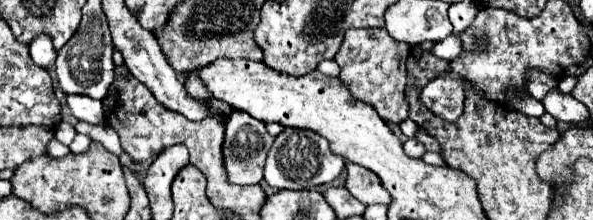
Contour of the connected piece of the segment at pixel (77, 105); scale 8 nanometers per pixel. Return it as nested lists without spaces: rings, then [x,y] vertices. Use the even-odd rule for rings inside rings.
[[[68,95],[66,99],[68,99],[68,107],[76,119],[92,123],[92,125],[104,123],[102,101],[96,101],[92,97],[74,97],[74,95]]]

